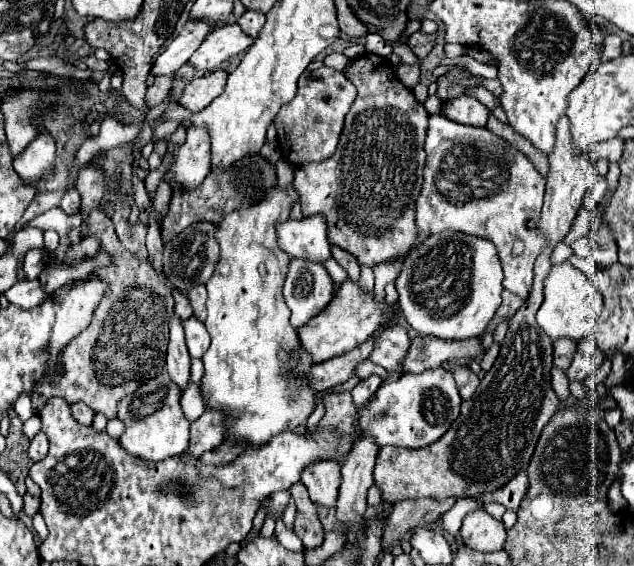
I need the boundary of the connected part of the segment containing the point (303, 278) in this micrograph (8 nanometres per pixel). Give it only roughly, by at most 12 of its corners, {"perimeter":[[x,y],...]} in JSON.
{"perimeter":[[292,259],[284,283],[290,323],[300,327],[330,303],[322,263]]}

